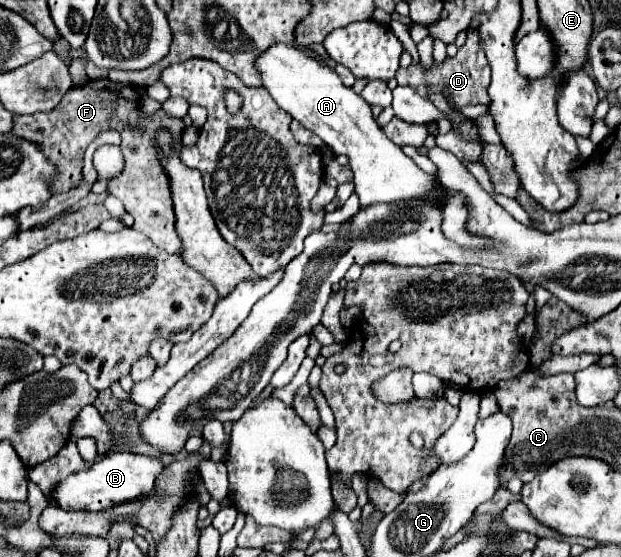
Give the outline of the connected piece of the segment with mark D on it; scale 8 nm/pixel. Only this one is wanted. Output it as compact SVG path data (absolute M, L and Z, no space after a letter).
M466 29L466 43L458 49L456 57L446 57L442 63L434 61L428 69L422 65L422 61L412 63L406 69L396 71L398 85L412 87L420 97L430 99L432 93L442 95L452 107L468 107L468 105L490 105L488 85L490 85L490 65L486 61L486 53L480 45L480 35L476 29Z

